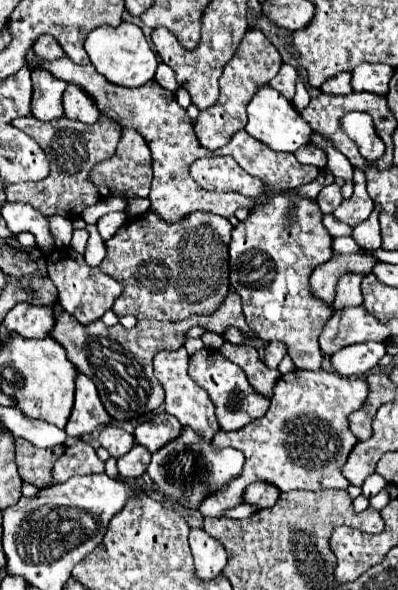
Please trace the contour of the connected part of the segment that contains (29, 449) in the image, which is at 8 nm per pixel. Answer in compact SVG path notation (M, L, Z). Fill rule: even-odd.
M18 437L16 439L16 463L18 463L22 481L26 481L38 489L52 487L54 485L54 479L50 479L52 467L54 467L52 463L58 461L58 457L64 449L66 449L64 445L38 449L30 441Z

